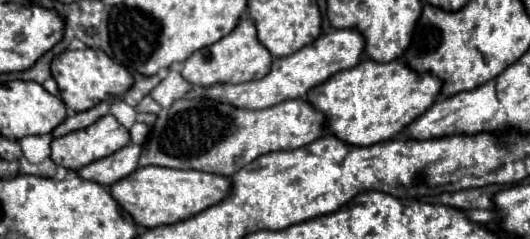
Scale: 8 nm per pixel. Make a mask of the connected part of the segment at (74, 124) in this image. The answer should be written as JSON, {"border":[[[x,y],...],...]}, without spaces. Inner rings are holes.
{"border":[[[100,102],[98,106],[86,110],[86,112],[78,112],[78,114],[72,114],[68,116],[54,132],[52,136],[54,138],[60,138],[64,134],[70,134],[74,130],[82,130],[82,128],[88,128],[90,124],[94,124],[98,118],[102,118],[104,114],[108,114],[108,108],[110,108],[110,102]]]}

